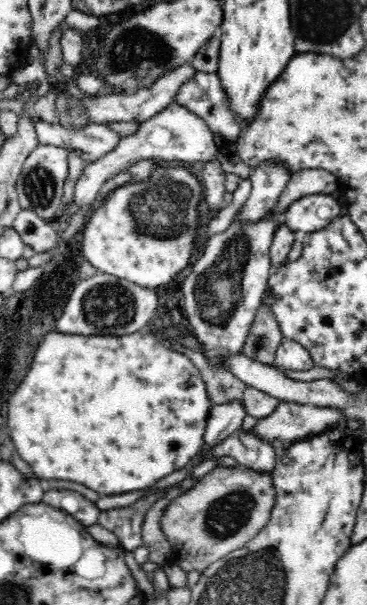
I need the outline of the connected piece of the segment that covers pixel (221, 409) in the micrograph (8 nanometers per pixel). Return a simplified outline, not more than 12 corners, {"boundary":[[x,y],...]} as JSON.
{"boundary":[[239,402],[214,404],[197,456],[232,436],[247,414]]}

